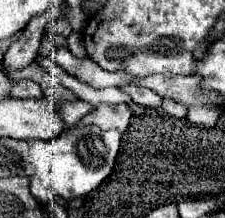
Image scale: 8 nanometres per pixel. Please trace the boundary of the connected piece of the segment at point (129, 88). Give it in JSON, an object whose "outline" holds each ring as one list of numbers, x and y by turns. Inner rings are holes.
{"outline":[[128,82,128,84,122,84,122,86,118,86,118,88,120,88,122,92,126,92,126,94,130,94,130,98,132,98,134,104,148,106,148,108,158,108,158,106,160,106,160,100,162,100,162,98,160,98,156,92,144,88,144,86,134,86,132,82]]}

